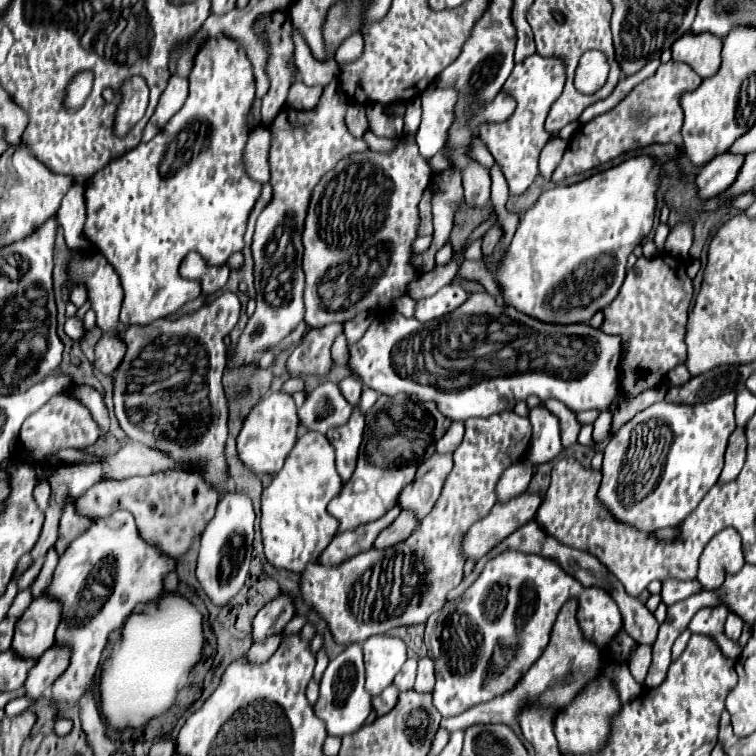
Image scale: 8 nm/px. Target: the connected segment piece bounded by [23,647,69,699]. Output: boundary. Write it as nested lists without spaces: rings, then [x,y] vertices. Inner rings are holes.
[[[53,647],[47,649],[37,663],[29,669],[29,675],[23,683],[25,687],[25,697],[39,699],[47,689],[51,687],[53,679],[65,671],[65,665],[69,665],[69,649],[67,647]]]

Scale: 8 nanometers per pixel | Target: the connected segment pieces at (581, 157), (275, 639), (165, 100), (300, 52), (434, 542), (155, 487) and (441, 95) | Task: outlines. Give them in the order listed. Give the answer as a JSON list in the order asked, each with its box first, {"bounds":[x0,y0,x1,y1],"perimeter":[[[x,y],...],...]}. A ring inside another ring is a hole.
[{"bounds":[551,61,701,183],"perimeter":[[[681,61],[663,63],[653,77],[639,83],[615,109],[591,119],[589,123],[577,129],[577,133],[569,139],[567,151],[559,167],[553,171],[551,181],[559,183],[569,175],[589,171],[619,157],[621,153],[647,147],[651,143],[669,143],[671,137],[681,131],[683,125],[679,95],[681,91],[691,91],[693,87],[697,87],[697,83],[701,83],[701,77],[689,65]]]},{"bounds":[245,635,281,663],"perimeter":[[[273,635],[265,643],[253,643],[253,647],[247,651],[245,659],[249,663],[265,663],[277,651],[279,643],[281,643],[281,635]]]},{"bounds":[143,75,189,141],"perimeter":[[[173,75],[169,79],[169,85],[163,91],[157,109],[155,109],[153,117],[149,119],[145,131],[143,131],[143,141],[153,139],[153,135],[157,135],[157,131],[183,107],[185,99],[187,99],[187,93],[189,93],[187,87],[189,87],[189,81],[187,79],[181,79],[177,75]]]},{"bounds":[293,31,339,87],"perimeter":[[[293,31],[293,41],[295,41],[295,59],[297,59],[297,69],[299,69],[299,77],[301,81],[305,81],[305,85],[321,85],[325,87],[325,83],[329,83],[329,79],[337,77],[339,67],[335,61],[317,61],[311,55],[311,49],[307,47],[307,43],[301,39],[301,35],[297,35],[297,31]]]},{"bounds":[299,411,531,645],"perimeter":[[[503,411],[485,419],[469,419],[465,421],[465,437],[461,445],[453,453],[455,467],[447,475],[441,497],[437,499],[431,513],[415,527],[409,539],[389,549],[369,549],[337,567],[321,567],[321,565],[307,565],[299,579],[299,589],[305,605],[313,607],[319,617],[327,623],[333,639],[341,645],[349,643],[363,643],[371,635],[387,633],[393,627],[401,625],[417,625],[425,623],[429,615],[439,611],[447,599],[447,593],[455,589],[463,579],[463,557],[461,557],[461,539],[469,531],[469,527],[483,519],[491,507],[495,505],[495,483],[501,477],[501,471],[523,459],[527,445],[531,439],[531,423],[527,417],[519,417],[513,411]]]},{"bounds":[77,469,217,557],"perimeter":[[[169,469],[147,477],[99,481],[77,499],[77,509],[91,519],[111,515],[117,509],[127,509],[137,519],[137,527],[143,539],[159,545],[167,555],[181,557],[189,551],[193,539],[201,535],[205,523],[209,523],[209,519],[215,515],[217,501],[217,491],[199,479],[197,473],[187,473],[185,469]]]},{"bounds":[417,87,457,159],"perimeter":[[[429,87],[421,93],[423,121],[417,129],[417,145],[425,159],[431,159],[445,145],[445,135],[449,123],[453,123],[453,105],[457,101],[457,91]]]}]

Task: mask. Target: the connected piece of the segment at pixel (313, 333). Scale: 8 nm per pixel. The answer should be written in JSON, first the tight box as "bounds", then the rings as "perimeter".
{"bounds":[287,323,343,377],"perimeter":[[[331,323],[325,327],[309,329],[307,335],[301,339],[301,343],[293,349],[293,353],[287,359],[289,375],[327,377],[333,367],[331,345],[339,333],[343,333],[341,323]]]}

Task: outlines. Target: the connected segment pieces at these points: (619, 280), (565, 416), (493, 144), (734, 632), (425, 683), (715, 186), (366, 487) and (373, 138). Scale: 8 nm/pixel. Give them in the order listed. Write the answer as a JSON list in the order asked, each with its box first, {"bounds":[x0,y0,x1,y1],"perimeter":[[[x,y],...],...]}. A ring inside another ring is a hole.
[{"bounds":[495,155,663,323],"perimeter":[[[635,155],[575,185],[543,191],[537,203],[519,221],[515,237],[495,273],[503,289],[503,303],[549,323],[589,321],[595,311],[605,309],[623,285],[627,257],[653,227],[661,179],[663,167],[655,157]]]},{"bounds":[545,401,581,447],"perimeter":[[[547,401],[545,407],[551,409],[551,411],[555,411],[555,415],[559,417],[559,421],[561,421],[561,437],[563,437],[565,447],[571,447],[573,443],[577,443],[577,435],[579,435],[579,429],[581,429],[581,425],[577,421],[577,415],[571,413],[559,401]]]},{"bounds":[479,53,565,195],"perimeter":[[[539,53],[527,57],[517,63],[507,77],[503,91],[515,99],[517,107],[509,119],[501,123],[481,123],[479,139],[487,145],[489,153],[495,157],[495,163],[501,167],[511,195],[521,195],[537,177],[537,159],[545,143],[549,141],[549,133],[545,131],[545,117],[551,105],[559,99],[565,85],[565,63],[559,57],[543,57]]]},{"bounds":[725,613,743,641],"perimeter":[[[731,613],[725,621],[725,635],[731,639],[731,641],[737,641],[739,635],[741,635],[741,629],[743,629],[743,619],[735,613]]]},{"bounds":[415,657,435,691],"perimeter":[[[429,657],[419,659],[419,669],[417,669],[417,681],[415,681],[415,689],[417,691],[431,691],[435,683],[433,677],[433,661]]]},{"bounds":[695,153,743,201],"perimeter":[[[723,153],[703,165],[699,175],[695,177],[697,197],[701,201],[707,201],[725,191],[725,187],[729,187],[729,183],[733,183],[733,179],[737,177],[737,167],[741,167],[741,159],[743,157],[739,155]]]},{"bounds":[329,395,451,533],"perimeter":[[[381,395],[367,413],[357,467],[341,495],[329,503],[329,513],[339,521],[337,533],[355,529],[385,515],[397,503],[403,487],[413,481],[429,447],[447,431],[449,425],[451,419],[441,415],[433,403],[419,403],[405,395]]]},{"bounds":[363,129,401,153],"perimeter":[[[367,129],[366,133],[363,136],[363,139],[365,139],[371,150],[382,153],[392,151],[401,140],[400,138],[394,138],[393,140],[384,138],[382,139],[380,137],[377,137],[373,131],[371,131],[371,129]]]}]

